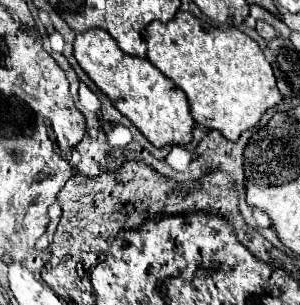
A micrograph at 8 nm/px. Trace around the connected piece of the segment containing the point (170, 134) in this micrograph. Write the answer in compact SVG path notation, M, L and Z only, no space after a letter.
M87 30L77 34L73 44L73 56L87 72L91 82L113 102L113 106L129 118L137 130L155 146L189 144L193 136L193 118L185 92L165 78L149 60L127 56L117 42L103 30Z

